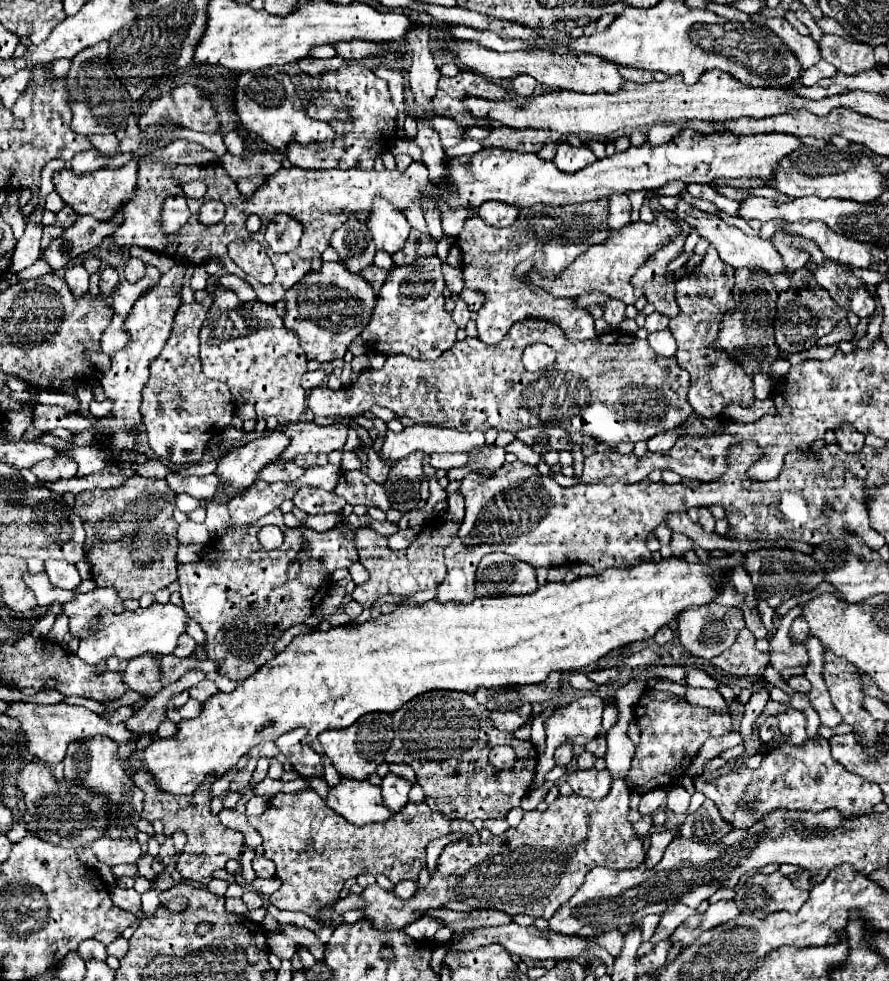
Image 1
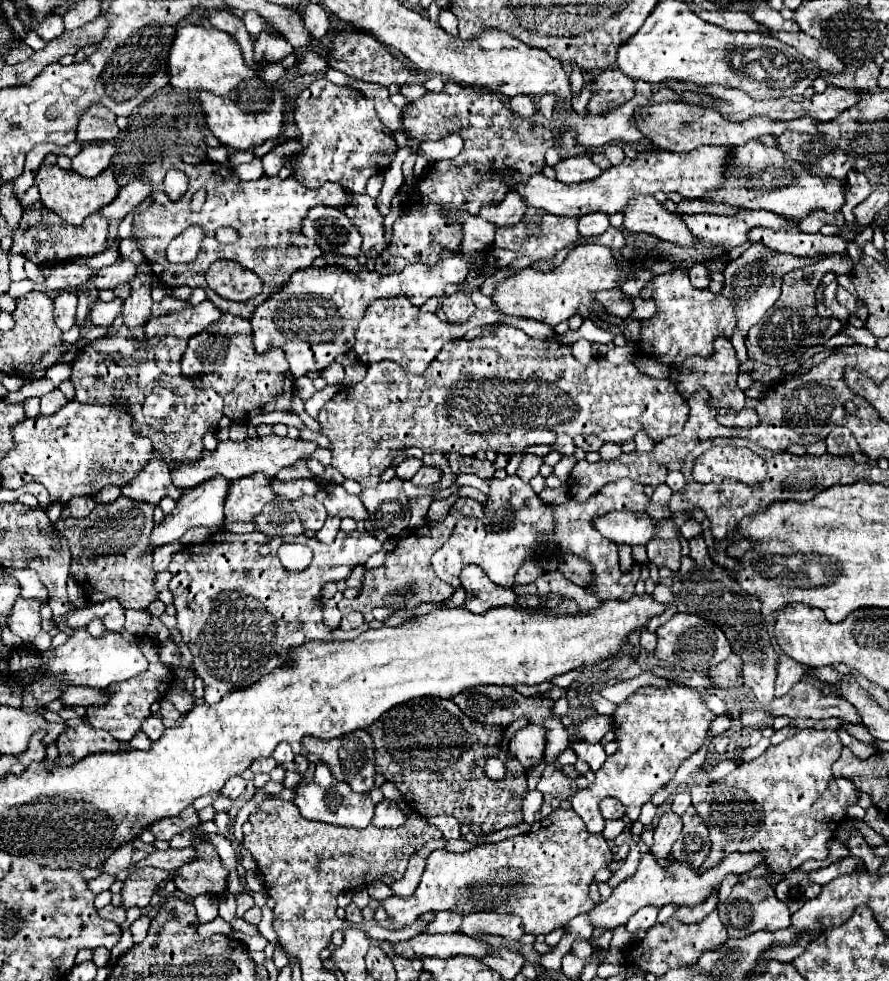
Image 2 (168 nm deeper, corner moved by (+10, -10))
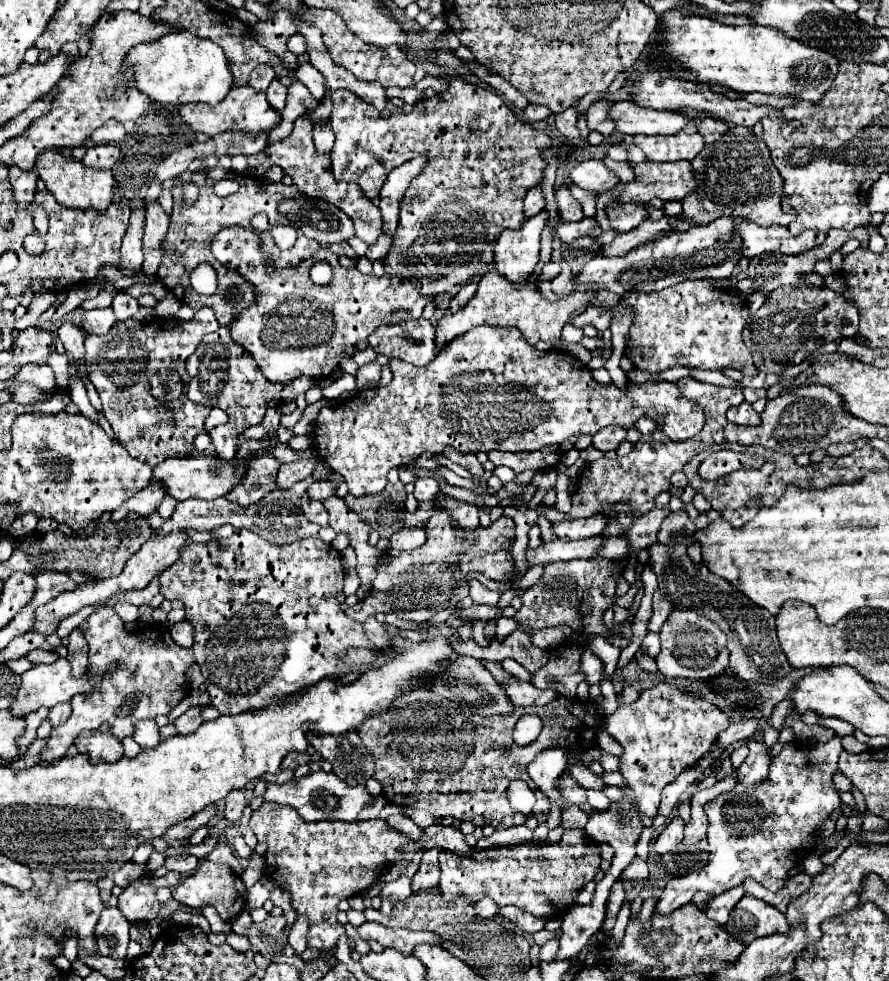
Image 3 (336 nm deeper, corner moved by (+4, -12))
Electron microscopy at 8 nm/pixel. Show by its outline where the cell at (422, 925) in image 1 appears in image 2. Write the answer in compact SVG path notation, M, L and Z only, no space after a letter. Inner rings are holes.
M435 912L435 920L427 924L425 932L431 934L449 934L449 932L459 932L461 926L461 916L455 912Z

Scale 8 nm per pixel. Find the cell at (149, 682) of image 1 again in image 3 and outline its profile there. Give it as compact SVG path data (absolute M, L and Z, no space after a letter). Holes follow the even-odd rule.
M63 704L63 706L55 706L51 712L49 712L49 722L51 722L51 726L55 728L55 726L61 726L65 720L67 720L67 704Z

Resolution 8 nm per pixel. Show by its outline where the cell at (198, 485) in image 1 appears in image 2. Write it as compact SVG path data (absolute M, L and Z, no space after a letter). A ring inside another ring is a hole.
M153 458L135 480L131 480L121 488L121 494L131 500L159 504L165 496L179 500L185 494L185 490L173 484L169 464L161 458Z

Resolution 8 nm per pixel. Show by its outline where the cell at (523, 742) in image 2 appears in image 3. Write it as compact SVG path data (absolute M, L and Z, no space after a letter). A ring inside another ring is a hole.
M551 748L551 750L543 750L533 764L527 766L527 772L531 776L531 780L537 784L537 788L541 792L547 794L549 800L553 800L557 804L557 808L563 812L569 806L565 804L565 800L557 794L557 786L559 786L559 778L561 774L567 770L567 752L561 748Z

